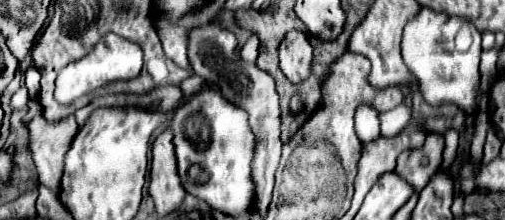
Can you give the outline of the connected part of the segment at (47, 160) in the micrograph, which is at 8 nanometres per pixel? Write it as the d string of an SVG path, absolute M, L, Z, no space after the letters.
M39 115L27 127L31 143L29 149L37 166L39 184L57 192L63 176L65 152L79 130L75 116L70 115L67 120L51 124Z

